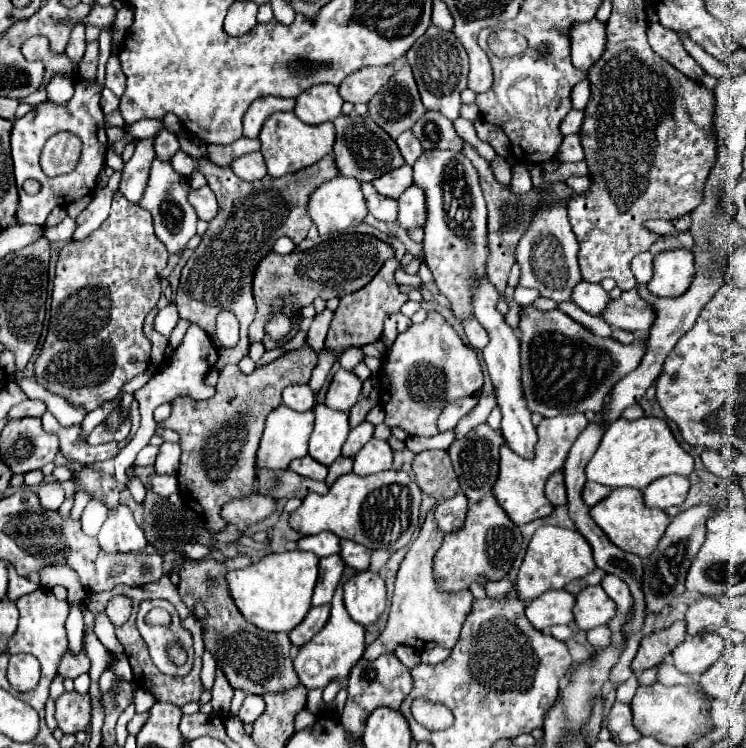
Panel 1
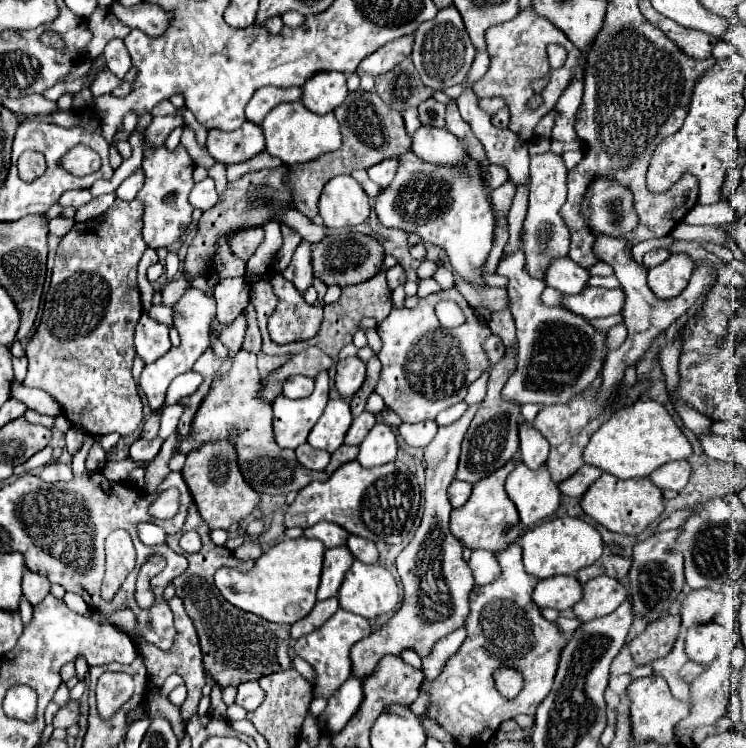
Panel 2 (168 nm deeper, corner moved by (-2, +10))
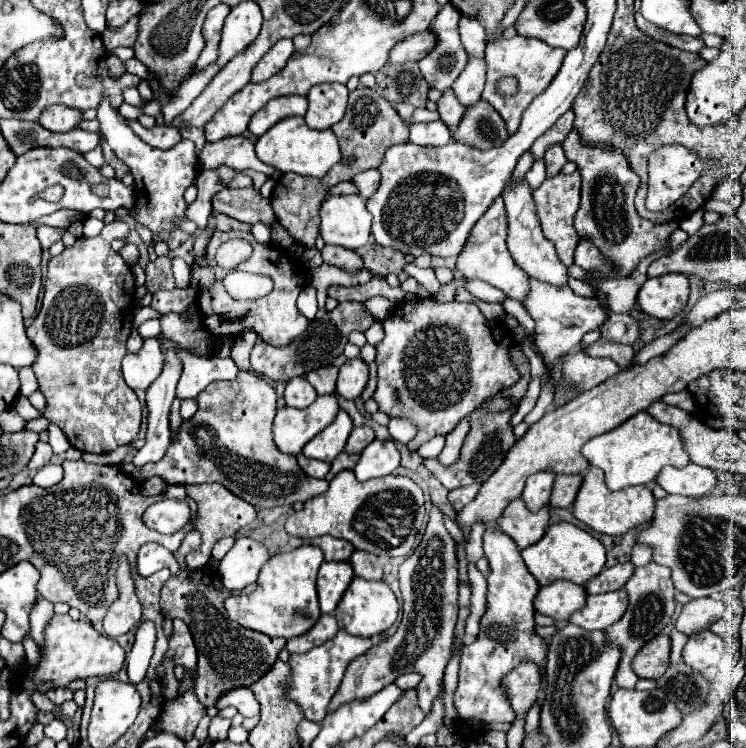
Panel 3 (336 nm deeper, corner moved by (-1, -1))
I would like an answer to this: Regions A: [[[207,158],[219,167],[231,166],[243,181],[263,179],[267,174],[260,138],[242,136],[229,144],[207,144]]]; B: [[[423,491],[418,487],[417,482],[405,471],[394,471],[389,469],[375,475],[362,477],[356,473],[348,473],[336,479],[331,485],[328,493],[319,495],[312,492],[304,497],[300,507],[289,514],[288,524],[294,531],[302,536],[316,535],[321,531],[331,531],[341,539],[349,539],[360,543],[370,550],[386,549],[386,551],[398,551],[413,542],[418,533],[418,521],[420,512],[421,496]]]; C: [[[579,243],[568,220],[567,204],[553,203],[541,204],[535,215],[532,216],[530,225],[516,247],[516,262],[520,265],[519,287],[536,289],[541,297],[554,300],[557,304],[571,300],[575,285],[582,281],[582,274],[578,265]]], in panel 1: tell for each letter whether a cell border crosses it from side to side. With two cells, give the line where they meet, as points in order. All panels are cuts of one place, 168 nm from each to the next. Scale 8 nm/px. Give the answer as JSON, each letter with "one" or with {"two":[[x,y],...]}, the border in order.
{"A":{"two":[[260,152],[254,151],[242,154],[231,165]]},"B":"one","C":"one"}

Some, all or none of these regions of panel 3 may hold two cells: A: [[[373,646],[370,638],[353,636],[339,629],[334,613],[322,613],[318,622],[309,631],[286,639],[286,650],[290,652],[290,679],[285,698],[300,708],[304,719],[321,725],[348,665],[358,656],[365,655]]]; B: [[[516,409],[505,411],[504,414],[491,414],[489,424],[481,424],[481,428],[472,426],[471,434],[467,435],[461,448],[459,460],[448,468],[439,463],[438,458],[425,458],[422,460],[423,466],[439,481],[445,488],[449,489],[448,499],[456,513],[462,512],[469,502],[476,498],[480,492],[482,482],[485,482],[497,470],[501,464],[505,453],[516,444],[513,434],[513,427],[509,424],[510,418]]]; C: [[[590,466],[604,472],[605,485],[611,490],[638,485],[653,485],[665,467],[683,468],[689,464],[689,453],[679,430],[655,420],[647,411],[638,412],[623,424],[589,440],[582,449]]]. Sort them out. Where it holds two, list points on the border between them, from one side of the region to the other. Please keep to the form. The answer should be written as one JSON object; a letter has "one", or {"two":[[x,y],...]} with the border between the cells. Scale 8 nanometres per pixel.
{"A":{"two":[[339,629],[331,639],[319,646],[290,655]]},"B":{"two":[[481,484],[473,483],[450,490]]},"C":"one"}

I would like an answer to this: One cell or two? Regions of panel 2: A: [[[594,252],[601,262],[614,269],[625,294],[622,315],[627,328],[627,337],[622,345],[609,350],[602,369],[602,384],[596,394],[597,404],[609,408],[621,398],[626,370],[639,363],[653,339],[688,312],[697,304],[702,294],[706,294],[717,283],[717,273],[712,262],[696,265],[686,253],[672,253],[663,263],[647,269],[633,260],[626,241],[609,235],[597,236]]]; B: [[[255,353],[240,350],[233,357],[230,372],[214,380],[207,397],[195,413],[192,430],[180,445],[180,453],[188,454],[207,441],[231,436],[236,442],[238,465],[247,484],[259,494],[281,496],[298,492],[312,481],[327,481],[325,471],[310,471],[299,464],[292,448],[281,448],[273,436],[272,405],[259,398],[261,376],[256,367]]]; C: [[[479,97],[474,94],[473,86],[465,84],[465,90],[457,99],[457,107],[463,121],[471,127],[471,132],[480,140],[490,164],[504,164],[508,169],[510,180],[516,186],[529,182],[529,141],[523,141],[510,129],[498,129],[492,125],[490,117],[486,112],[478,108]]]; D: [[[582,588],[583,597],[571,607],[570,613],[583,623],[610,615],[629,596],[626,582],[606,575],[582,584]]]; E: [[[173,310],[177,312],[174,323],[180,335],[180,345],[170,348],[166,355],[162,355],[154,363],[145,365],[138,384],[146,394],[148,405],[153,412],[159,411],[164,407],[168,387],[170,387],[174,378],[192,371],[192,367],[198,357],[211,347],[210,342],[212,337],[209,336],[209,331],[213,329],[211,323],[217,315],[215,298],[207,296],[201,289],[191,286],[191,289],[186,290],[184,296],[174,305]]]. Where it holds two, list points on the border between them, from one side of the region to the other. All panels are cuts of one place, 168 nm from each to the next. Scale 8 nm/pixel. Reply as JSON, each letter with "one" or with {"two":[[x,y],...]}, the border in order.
{"A":{"two":[[696,265],[684,288],[670,298],[659,298],[647,286],[647,269]]},"B":"one","C":"one","D":"one","E":"one"}

